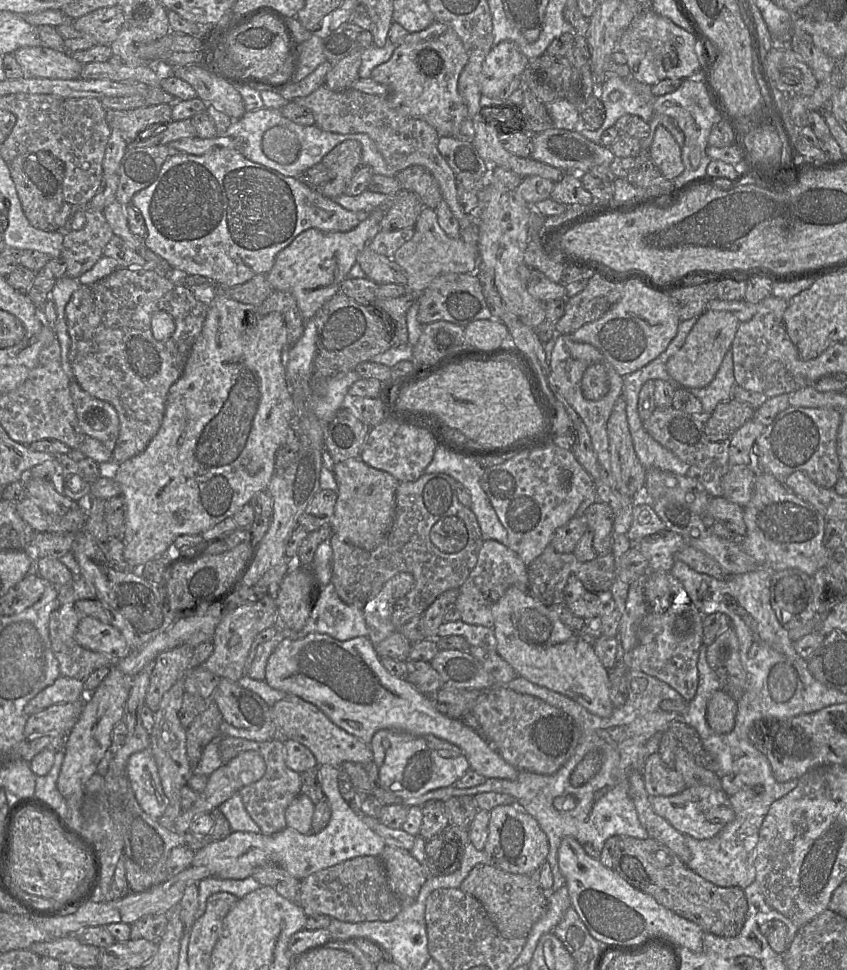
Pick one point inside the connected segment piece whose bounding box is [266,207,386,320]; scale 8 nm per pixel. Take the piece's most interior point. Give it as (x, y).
(312, 267)

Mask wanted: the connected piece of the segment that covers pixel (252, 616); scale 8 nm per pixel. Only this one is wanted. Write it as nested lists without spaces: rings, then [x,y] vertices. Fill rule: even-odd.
[[[284,557],[279,564],[271,567],[257,581],[256,586],[267,588],[267,595],[257,601],[249,602],[233,608],[222,619],[216,627],[211,640],[214,647],[213,653],[201,665],[202,667],[216,674],[220,678],[227,678],[231,681],[237,682],[245,675],[244,665],[256,636],[261,631],[273,626],[278,629],[287,628],[285,625],[282,625],[282,621],[279,620],[278,608],[275,599],[284,576],[293,566],[293,561],[294,560]]]

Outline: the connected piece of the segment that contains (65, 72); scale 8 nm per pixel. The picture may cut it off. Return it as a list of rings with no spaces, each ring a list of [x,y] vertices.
[[[44,46],[21,47],[14,51],[24,76],[48,79],[79,79],[83,64],[64,50]]]

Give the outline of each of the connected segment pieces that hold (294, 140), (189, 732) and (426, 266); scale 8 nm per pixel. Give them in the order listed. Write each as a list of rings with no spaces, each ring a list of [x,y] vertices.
[[[274,126],[262,138],[262,150],[271,160],[280,165],[289,165],[299,156],[300,143],[295,133],[286,127]]]
[[[210,699],[206,709],[186,729],[187,756],[193,768],[200,762],[206,745],[221,735],[220,725],[222,721],[223,718],[218,706]]]
[[[423,207],[419,217],[414,225],[413,237],[405,242],[393,255],[393,260],[401,266],[407,277],[406,287],[414,293],[423,292],[430,283],[443,274],[448,273],[466,273],[475,274],[479,277],[480,252],[478,248],[478,225],[477,211],[472,216],[472,223],[469,227],[460,230],[460,238],[450,238],[440,227],[437,221],[435,209]]]

